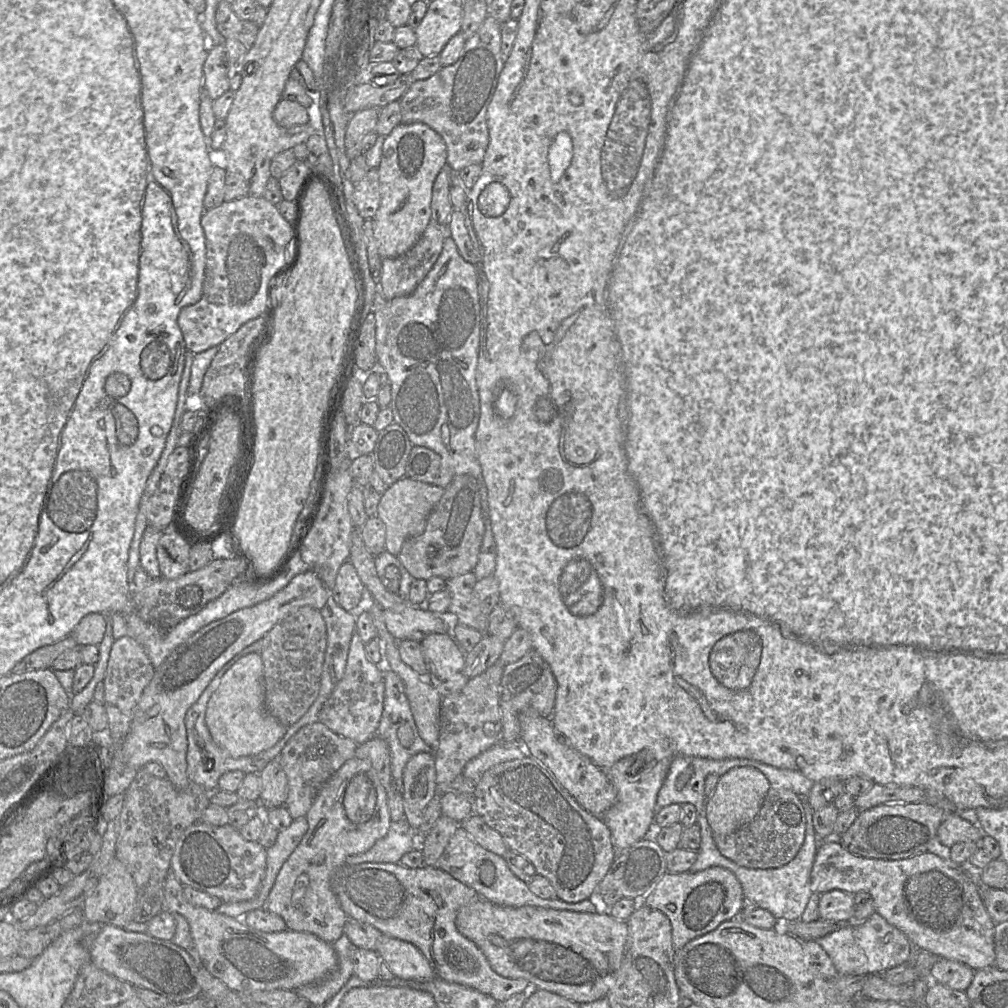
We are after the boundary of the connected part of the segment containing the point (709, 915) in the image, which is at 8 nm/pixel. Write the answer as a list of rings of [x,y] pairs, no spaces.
[[[710,867],[696,873],[666,873],[645,895],[645,905],[659,910],[669,919],[675,952],[689,941],[715,930],[722,922],[738,917],[743,901],[740,882],[722,867]]]

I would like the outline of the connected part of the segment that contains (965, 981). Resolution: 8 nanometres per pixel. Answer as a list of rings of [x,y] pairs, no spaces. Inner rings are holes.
[[[940,958],[932,967],[930,978],[951,989],[966,991],[974,977],[974,970],[967,965]]]

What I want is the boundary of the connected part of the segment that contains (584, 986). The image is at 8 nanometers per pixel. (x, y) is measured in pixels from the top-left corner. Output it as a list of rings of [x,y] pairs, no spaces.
[[[478,899],[462,906],[457,912],[455,924],[462,935],[473,941],[481,949],[492,969],[499,975],[506,978],[524,978],[535,985],[537,989],[553,992],[578,1004],[592,1002],[606,997],[608,991],[616,981],[628,937],[626,921],[617,920],[607,913],[573,912],[534,906],[510,907],[498,905],[486,899]]]

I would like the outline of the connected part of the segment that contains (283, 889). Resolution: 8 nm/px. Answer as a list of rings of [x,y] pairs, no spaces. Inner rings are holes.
[[[356,757],[346,761],[323,785],[307,812],[306,819],[308,831],[280,869],[265,908],[280,916],[289,930],[310,933],[333,944],[344,934],[344,926],[349,918],[331,889],[331,876],[337,868],[345,864],[349,856],[366,852],[379,839],[386,836],[392,823],[387,791],[371,762]]]

